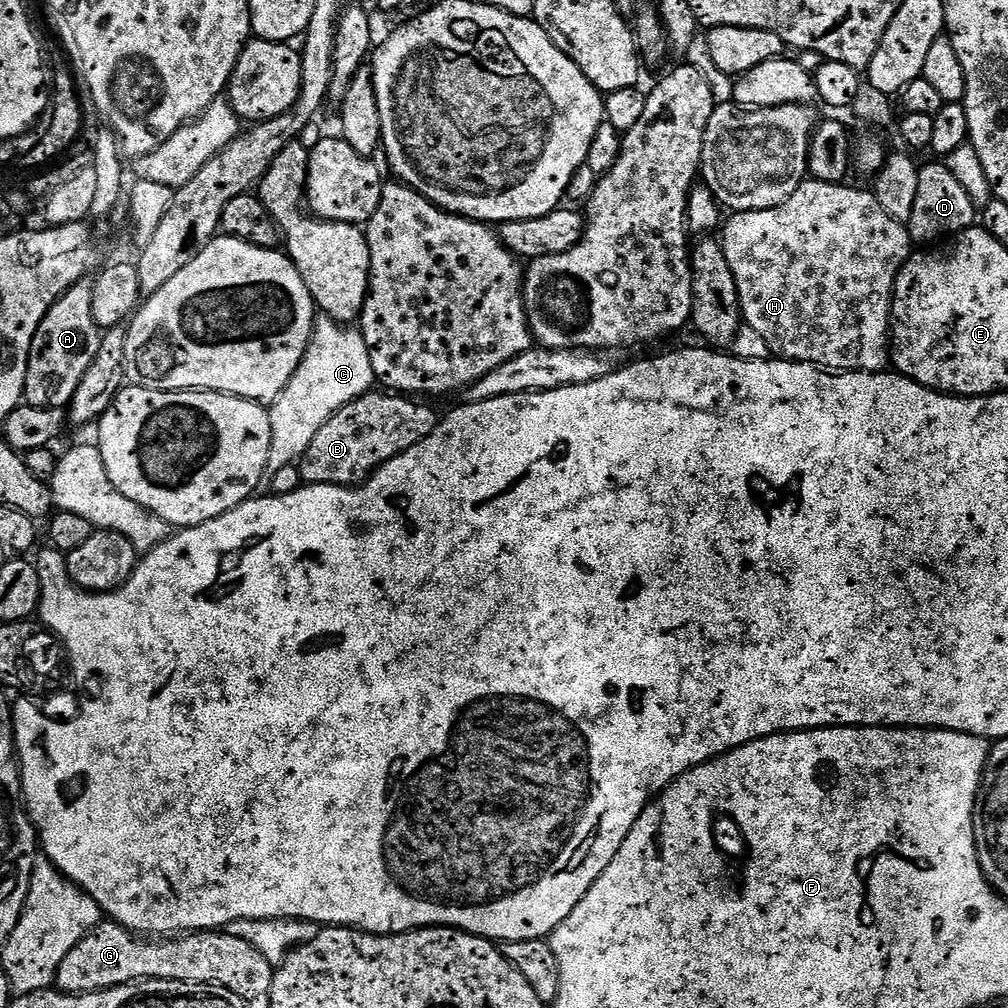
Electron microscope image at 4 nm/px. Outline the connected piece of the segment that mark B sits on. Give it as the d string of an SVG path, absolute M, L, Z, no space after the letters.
M373 390L364 396L357 398L353 404L338 412L318 434L314 436L314 442L304 451L304 455L298 461L300 478L304 484L347 484L355 486L368 479L376 469L390 462L398 454L410 450L418 442L422 442L436 429L438 415L432 408L424 404L415 404L415 399L405 398L400 394L389 394L384 390Z

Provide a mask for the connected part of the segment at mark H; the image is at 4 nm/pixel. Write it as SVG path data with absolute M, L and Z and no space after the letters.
M813 178L805 179L803 184L798 186L798 190L794 190L794 194L790 194L790 198L786 202L782 202L782 206L774 206L770 210L758 210L757 212L732 212L727 217L726 223L723 225L722 243L724 245L724 253L726 254L726 262L730 262L730 270L734 274L734 282L738 282L738 298L740 299L740 314L745 325L753 327L766 340L766 346L772 354L785 360L796 360L799 364L814 364L818 368L831 370L833 373L838 372L882 372L889 367L890 364L890 333L894 327L894 317L892 315L892 301L896 291L896 279L900 277L900 272L904 269L904 264L914 254L914 241L912 235L908 233L907 227L901 221L890 218L890 214L886 214L886 210L882 210L882 206L878 202L878 198L871 191L863 192L860 188L846 188L845 183L831 184L830 182L818 181Z

